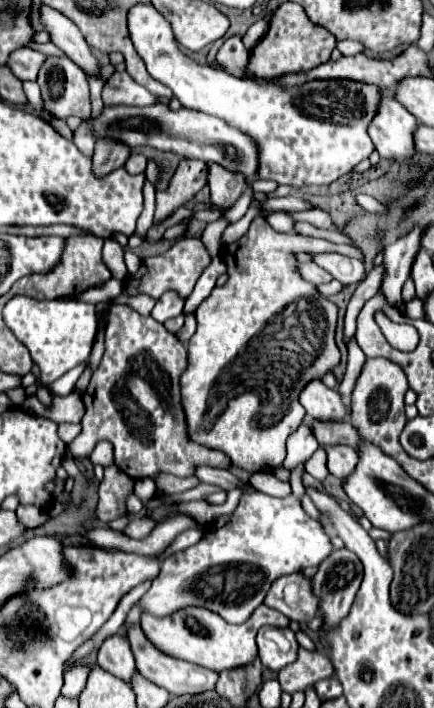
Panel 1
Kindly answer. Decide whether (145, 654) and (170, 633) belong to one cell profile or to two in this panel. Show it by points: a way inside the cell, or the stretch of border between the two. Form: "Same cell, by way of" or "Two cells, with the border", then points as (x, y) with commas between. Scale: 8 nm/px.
Two cells, with the border (140, 624), (143, 633), (146, 633), (150, 642), (157, 649), (162, 650), (163, 653), (219, 673)

